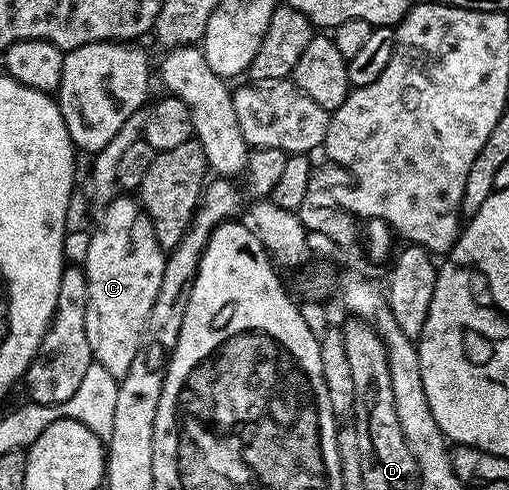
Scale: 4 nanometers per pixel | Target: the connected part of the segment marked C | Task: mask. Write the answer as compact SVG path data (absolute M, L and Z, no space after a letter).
M114 196L100 212L101 222L89 237L83 260L89 296L87 343L91 343L94 362L120 379L127 375L135 351L139 351L147 315L151 315L159 283L163 283L167 253L158 243L155 227L136 196Z

